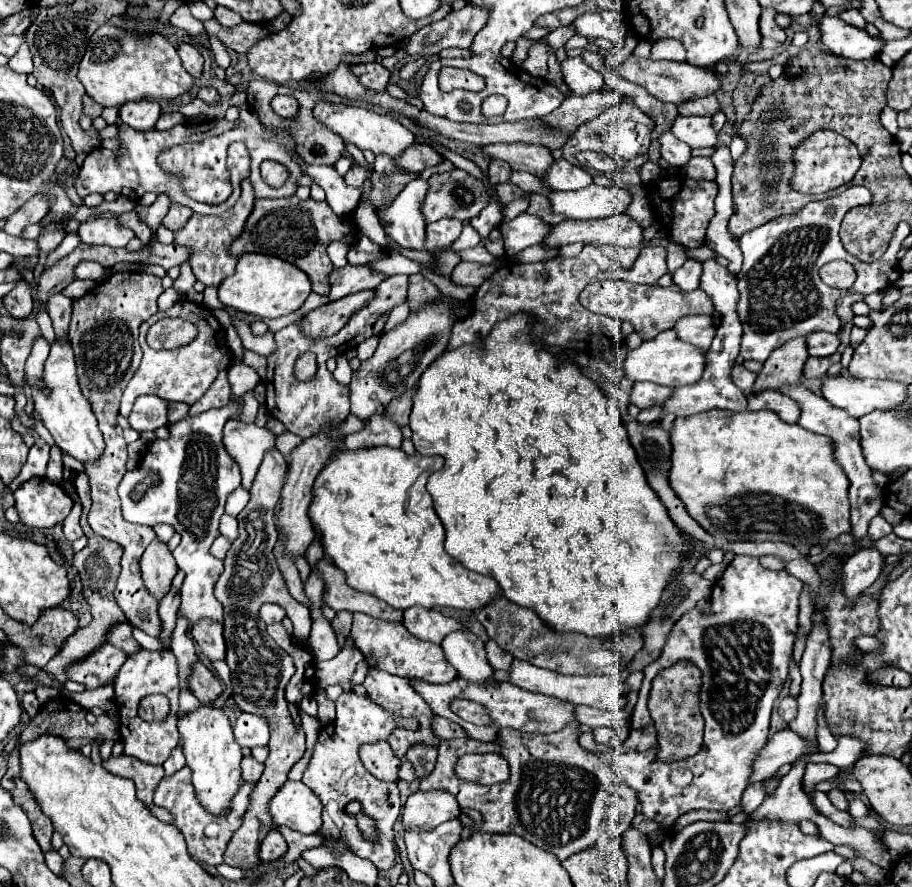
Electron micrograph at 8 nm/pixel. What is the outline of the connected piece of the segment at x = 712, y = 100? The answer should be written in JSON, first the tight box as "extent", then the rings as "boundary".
{"extent":[676,93,720,115],"boundary":[[[712,93],[706,95],[706,97],[700,97],[700,99],[680,103],[676,107],[678,107],[680,115],[714,115],[720,109],[718,101],[716,101],[716,97]]]}

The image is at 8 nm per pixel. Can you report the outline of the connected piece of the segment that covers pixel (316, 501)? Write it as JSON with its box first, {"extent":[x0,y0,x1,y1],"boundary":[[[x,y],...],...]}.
{"extent":[308,447,498,611],"boundary":[[[366,447],[366,449],[346,449],[346,451],[336,451],[328,461],[326,465],[322,467],[322,471],[318,473],[316,481],[314,481],[314,489],[312,489],[312,503],[310,503],[310,509],[308,509],[308,519],[312,521],[312,527],[314,531],[318,533],[320,541],[322,541],[322,547],[324,547],[324,553],[326,557],[340,569],[344,571],[346,575],[346,583],[350,583],[350,587],[358,589],[358,591],[366,591],[366,593],[372,593],[376,595],[378,599],[386,601],[388,605],[392,605],[394,609],[408,609],[412,605],[422,605],[422,607],[456,607],[456,609],[470,609],[470,611],[476,611],[480,607],[484,607],[486,603],[490,603],[496,593],[498,593],[498,583],[486,575],[480,575],[480,573],[472,573],[468,569],[464,569],[458,561],[454,561],[446,551],[444,551],[444,539],[446,539],[446,533],[444,533],[444,525],[440,521],[440,517],[436,515],[434,511],[434,499],[432,495],[428,493],[426,489],[426,481],[428,477],[438,471],[440,467],[444,465],[444,459],[440,455],[406,455],[402,449],[394,449],[394,447]]]}

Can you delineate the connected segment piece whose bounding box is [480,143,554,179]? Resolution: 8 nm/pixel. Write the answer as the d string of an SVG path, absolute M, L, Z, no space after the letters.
M490 143L480 147L488 157L506 161L514 171L528 171L542 179L544 171L554 163L550 149L526 143Z

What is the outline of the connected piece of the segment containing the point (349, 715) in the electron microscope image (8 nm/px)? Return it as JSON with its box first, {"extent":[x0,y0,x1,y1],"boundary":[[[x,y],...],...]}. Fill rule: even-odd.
{"extent":[302,693,418,871],"boundary":[[[342,693],[336,701],[336,719],[320,729],[320,737],[314,745],[310,765],[302,777],[302,783],[308,785],[324,805],[324,815],[322,815],[324,823],[322,829],[318,831],[324,837],[324,843],[346,845],[354,855],[372,861],[378,871],[392,869],[398,859],[398,847],[394,841],[392,825],[400,815],[400,791],[394,783],[380,781],[372,773],[368,773],[358,753],[364,743],[386,741],[398,727],[416,730],[418,721],[412,717],[398,717],[390,711],[384,711],[368,697],[360,697],[356,693]],[[350,801],[358,801],[362,805],[360,811],[376,819],[380,831],[380,845],[372,845],[362,839],[362,833],[356,827],[356,817],[346,811],[346,805]]]}

